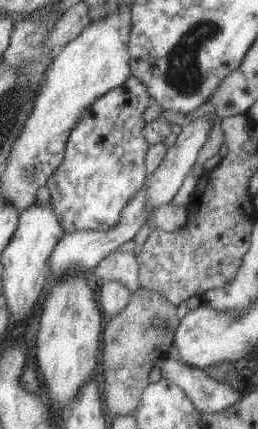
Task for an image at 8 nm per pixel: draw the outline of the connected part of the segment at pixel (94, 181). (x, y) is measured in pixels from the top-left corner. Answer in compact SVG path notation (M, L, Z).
M130 75L122 84L94 100L70 130L62 162L45 182L50 195L49 204L65 233L84 229L104 232L112 228L120 218L120 210L146 185L148 175L145 172L144 159L148 142L144 140L142 129L146 123L144 111L151 100L144 84Z

